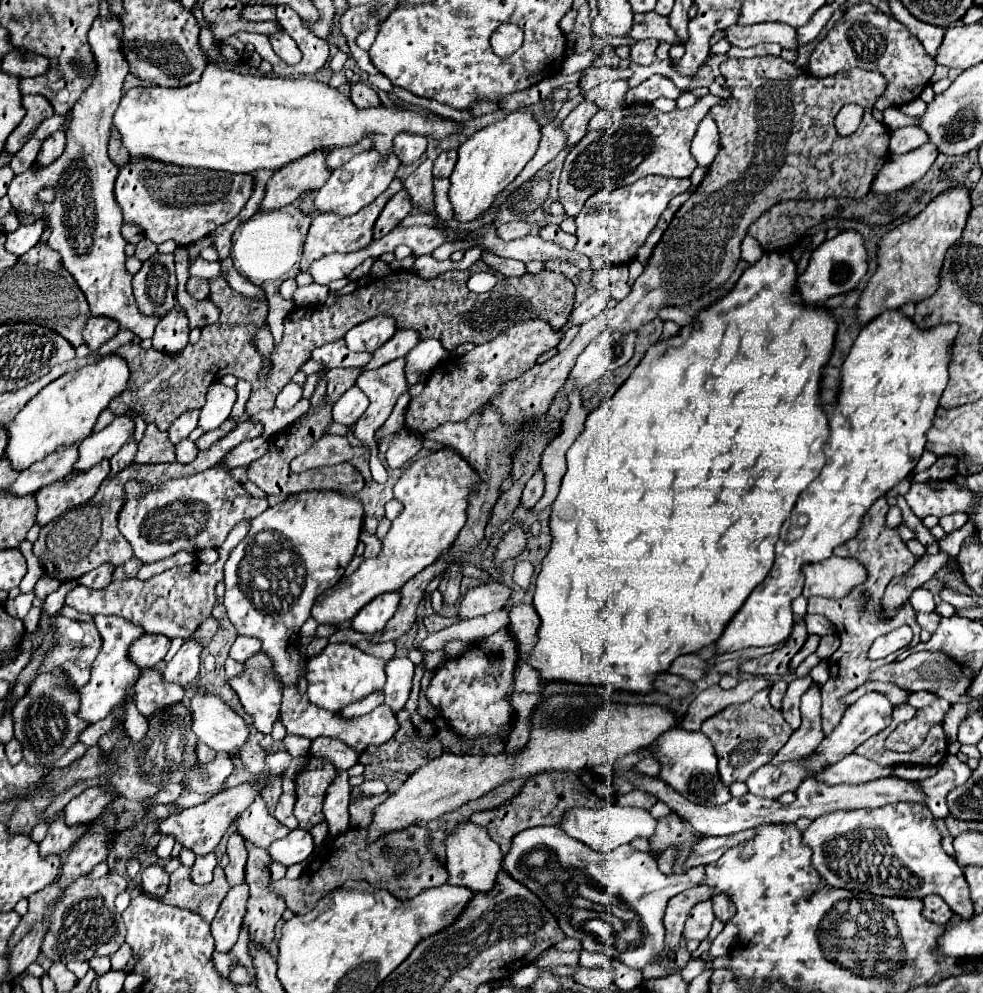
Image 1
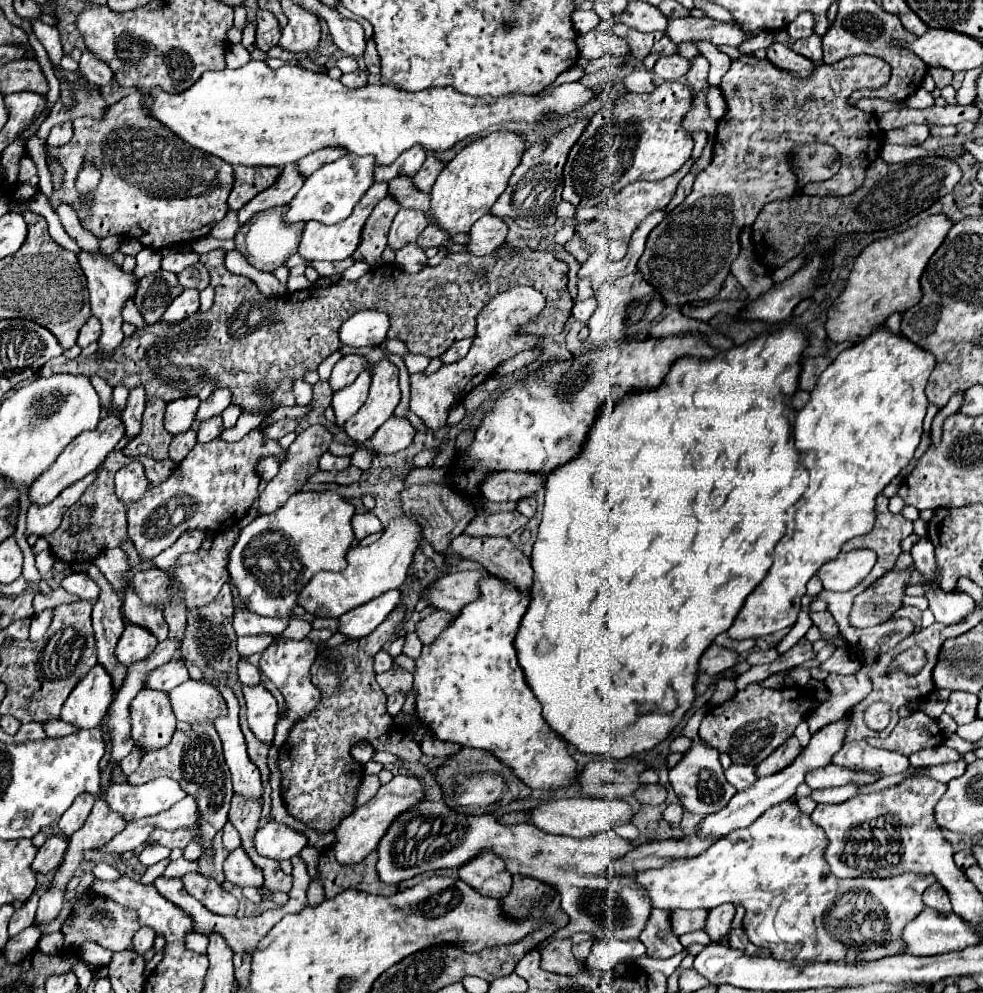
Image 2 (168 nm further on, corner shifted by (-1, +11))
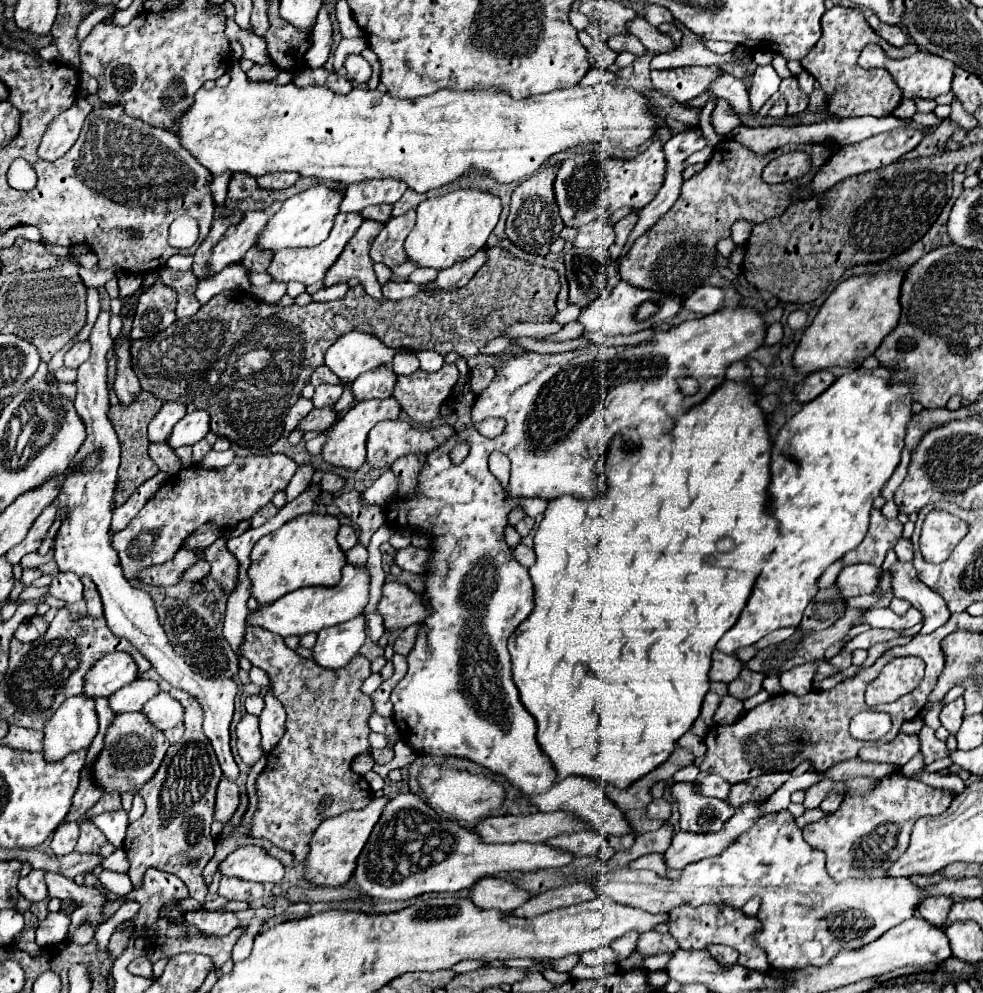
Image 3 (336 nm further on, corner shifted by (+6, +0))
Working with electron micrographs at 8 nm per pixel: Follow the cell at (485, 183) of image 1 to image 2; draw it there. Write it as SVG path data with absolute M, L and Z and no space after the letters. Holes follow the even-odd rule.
M499 131L491 133L457 153L457 157L441 171L431 191L431 223L449 235L469 233L471 225L491 211L491 205L507 189L513 169L521 161L523 139L519 135Z

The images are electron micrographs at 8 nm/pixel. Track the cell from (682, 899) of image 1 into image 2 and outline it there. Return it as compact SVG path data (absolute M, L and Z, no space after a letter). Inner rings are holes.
M661 909L651 911L645 923L645 929L639 935L639 939L647 947L645 955L657 957L657 959L669 959L683 951L683 945L671 933L671 923L667 921L667 917L669 917L667 911L661 911Z

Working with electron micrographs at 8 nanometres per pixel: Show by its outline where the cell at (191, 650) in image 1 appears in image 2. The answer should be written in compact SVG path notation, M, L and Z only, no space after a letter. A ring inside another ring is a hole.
M169 661L169 663L153 669L145 677L145 687L157 689L157 691L171 691L173 687L181 685L187 679L189 677L187 677L187 669L185 669L183 661Z

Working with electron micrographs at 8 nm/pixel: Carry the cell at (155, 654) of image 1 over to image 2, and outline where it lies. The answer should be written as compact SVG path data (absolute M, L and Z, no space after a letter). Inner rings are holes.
M127 625L117 647L115 647L115 657L119 663L123 663L125 667L147 659L153 649L155 649L157 641L155 637L151 637L151 633L147 633L147 629L139 629L137 625Z

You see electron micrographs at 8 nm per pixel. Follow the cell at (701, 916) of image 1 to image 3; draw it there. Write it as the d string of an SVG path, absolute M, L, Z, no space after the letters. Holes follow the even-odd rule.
M656 930L640 934L638 944L636 944L636 950L642 952L644 956L654 956L654 954L662 954L662 952L676 952L676 948L678 948L678 942L674 936L660 934Z

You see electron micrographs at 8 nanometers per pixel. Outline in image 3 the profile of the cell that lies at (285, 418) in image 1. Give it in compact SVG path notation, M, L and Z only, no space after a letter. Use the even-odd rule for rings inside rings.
M210 450L208 456L204 456L204 460L200 462L200 466L204 468L224 468L226 464L230 464L234 460L234 452L232 450L226 450L226 452L216 452L216 450Z

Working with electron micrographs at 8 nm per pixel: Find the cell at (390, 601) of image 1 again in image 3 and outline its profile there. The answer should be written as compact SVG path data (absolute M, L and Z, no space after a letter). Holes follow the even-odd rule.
M358 616L344 624L324 628L318 634L314 660L324 668L340 668L348 664L366 640L366 618Z

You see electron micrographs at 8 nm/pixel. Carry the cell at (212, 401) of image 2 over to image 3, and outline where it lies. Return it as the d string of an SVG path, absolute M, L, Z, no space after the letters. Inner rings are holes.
M194 410L190 414L186 414L172 430L170 438L168 438L168 444L172 448L178 448L178 446L192 446L196 444L198 440L202 440L206 434L210 432L210 416L208 412L204 410Z

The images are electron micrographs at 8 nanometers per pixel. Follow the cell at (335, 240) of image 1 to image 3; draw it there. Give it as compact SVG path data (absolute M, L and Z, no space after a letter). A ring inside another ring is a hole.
M350 212L350 214L338 214L336 216L336 222L334 222L334 228L330 232L330 236L318 244L316 248L286 248L286 250L280 250L274 254L272 258L272 264L268 268L268 272L280 282L290 282L290 280L298 280L302 284L314 284L314 282L320 282L324 280L326 272L332 268L332 264L336 262L336 258L342 254L344 246L348 244L348 240L354 236L354 232L360 228L360 224L364 222L364 218L358 214L358 212Z

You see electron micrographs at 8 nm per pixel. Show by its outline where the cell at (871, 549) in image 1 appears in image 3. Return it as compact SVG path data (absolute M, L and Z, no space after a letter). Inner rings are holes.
M878 508L870 512L870 528L864 542L842 556L844 566L866 562L876 568L882 566L886 552L896 546L902 538L902 522L900 520L886 520Z

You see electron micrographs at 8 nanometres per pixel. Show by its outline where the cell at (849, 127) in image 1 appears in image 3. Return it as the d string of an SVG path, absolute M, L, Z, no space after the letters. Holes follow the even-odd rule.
M834 6L822 16L822 38L802 60L804 70L808 70L820 82L828 98L828 110L840 118L890 116L892 110L902 102L900 86L892 80L890 72L884 72L884 68L864 70L858 66L858 56L866 44L880 44L892 58L904 58L918 50L914 42L908 42L902 48L890 46L886 40L880 40L872 28L868 28L868 22L858 8Z

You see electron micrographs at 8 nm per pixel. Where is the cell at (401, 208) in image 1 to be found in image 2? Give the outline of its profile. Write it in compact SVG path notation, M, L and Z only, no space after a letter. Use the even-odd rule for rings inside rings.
M389 195L375 205L373 213L369 215L369 219L363 227L359 247L351 255L355 261L365 261L369 267L381 265L381 253L387 247L387 231L399 209L401 209L399 203Z

